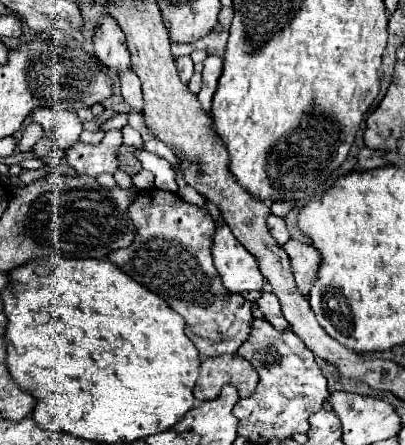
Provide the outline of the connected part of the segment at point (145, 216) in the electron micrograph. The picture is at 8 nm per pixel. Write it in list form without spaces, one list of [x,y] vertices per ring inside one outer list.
[[[145,190],[137,194],[127,216],[131,224],[135,224],[137,236],[129,248],[111,252],[109,260],[113,264],[117,262],[121,272],[161,296],[175,312],[179,312],[185,320],[187,336],[193,342],[195,336],[199,336],[213,344],[197,346],[201,358],[237,354],[253,328],[253,304],[243,296],[225,292],[221,276],[217,276],[211,256],[215,222],[211,220],[207,208],[187,204],[173,192]]]

